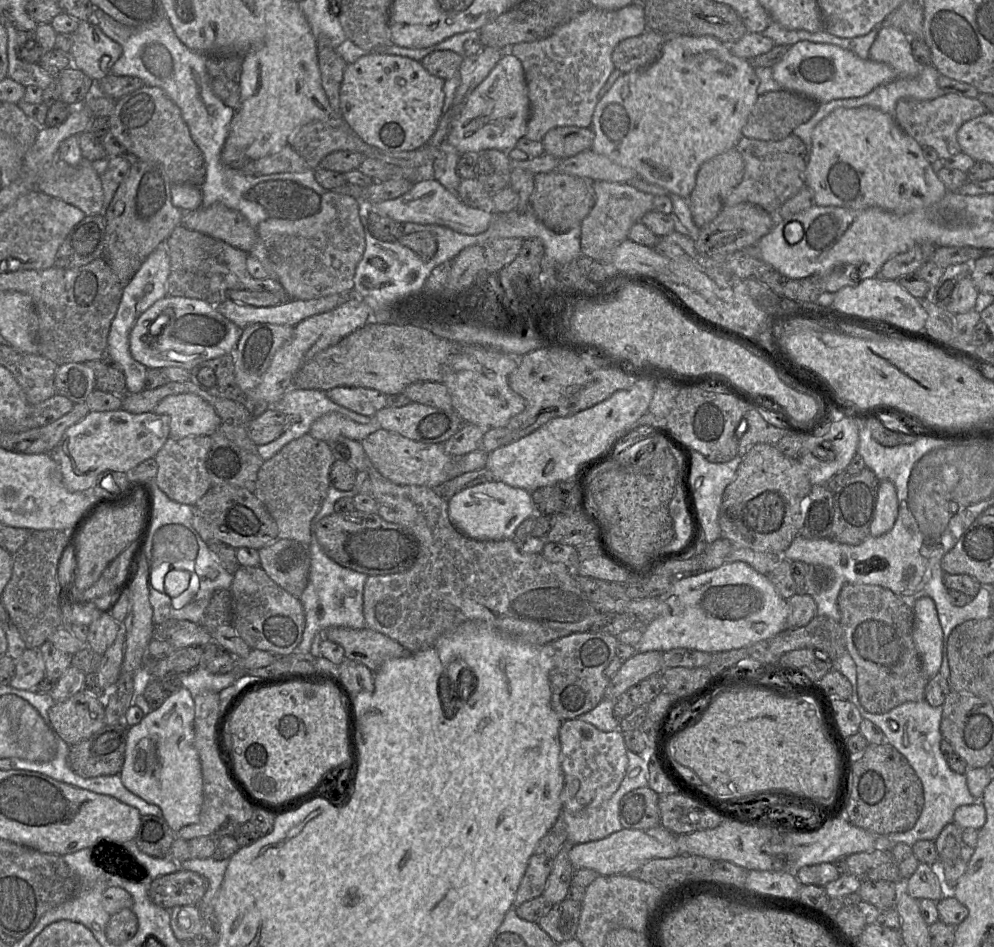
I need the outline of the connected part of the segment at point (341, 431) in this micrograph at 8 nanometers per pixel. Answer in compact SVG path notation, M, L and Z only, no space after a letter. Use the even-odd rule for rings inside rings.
M331 412L314 421L309 434L325 442L332 442L338 437L362 441L380 429L380 424L373 418L369 424L359 424L340 413Z

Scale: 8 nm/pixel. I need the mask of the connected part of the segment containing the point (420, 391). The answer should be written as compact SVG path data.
M415 382L402 392L411 402L416 402L443 410L452 410L450 393L443 383Z

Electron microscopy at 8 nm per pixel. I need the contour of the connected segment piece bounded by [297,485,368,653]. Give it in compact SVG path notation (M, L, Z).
M330 485L325 500L311 522L310 573L308 585L299 597L305 613L305 629L301 643L297 647L297 651L299 652L310 653L314 638L328 627L350 629L362 629L366 627L363 615L363 592L368 576L364 573L344 568L330 559L322 550L313 533L313 525L325 516L334 513L334 504L340 498L352 498L357 494L355 486L351 491L340 491Z

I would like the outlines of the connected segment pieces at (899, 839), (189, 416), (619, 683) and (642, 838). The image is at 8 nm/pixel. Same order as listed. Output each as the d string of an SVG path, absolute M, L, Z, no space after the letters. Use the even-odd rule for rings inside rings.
M846 648L840 653L837 664L833 669L838 669L851 683L851 701L863 719L867 719L877 725L885 735L885 741L896 748L909 762L917 776L921 780L924 794L924 806L914 827L906 832L892 833L886 837L876 837L876 847L891 847L897 843L905 843L912 847L917 841L934 841L942 829L953 822L955 810L962 805L971 805L977 800L969 792L966 776L951 770L947 759L940 751L942 734L940 721L943 706L931 706L925 699L916 702L903 703L887 713L873 714L861 705L857 694L857 671L856 665ZM889 720L895 720L899 727L893 730Z
M190 393L165 397L153 412L168 417L169 437L173 439L211 436L220 425L215 409L201 397Z
M658 651L636 653L624 661L616 675L610 679L603 699L616 701L642 680L654 674L661 674L663 653Z
M662 826L648 830L622 829L601 840L576 844L569 852L569 860L574 871L592 869L601 876L628 874L650 860L676 856L678 856L677 835Z

